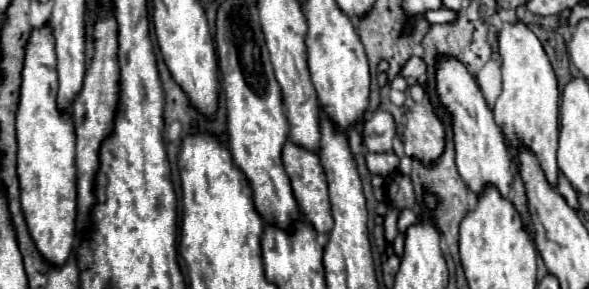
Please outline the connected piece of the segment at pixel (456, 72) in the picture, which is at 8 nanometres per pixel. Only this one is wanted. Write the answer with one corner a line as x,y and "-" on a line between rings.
439,60
439,68
435,68
435,82
439,102
453,124
455,162
461,178
475,194
479,194
485,184
493,184
503,196
507,196
513,180
511,152
483,92
475,82
475,76
471,76
471,72
467,72
459,60

